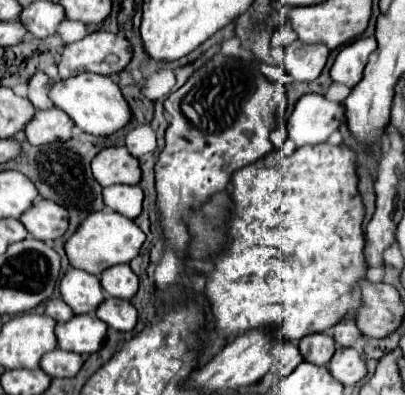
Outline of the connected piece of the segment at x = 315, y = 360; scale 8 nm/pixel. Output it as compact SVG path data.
M318 332L318 334L304 336L300 340L298 348L300 348L300 354L304 356L306 362L312 362L312 364L328 364L330 358L334 356L336 342L332 340L332 334Z

